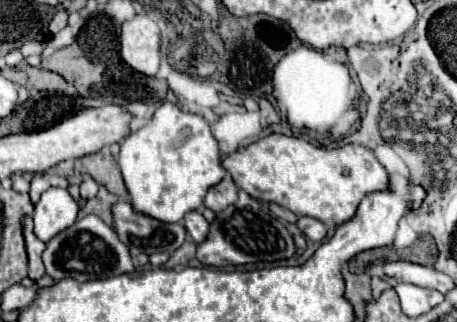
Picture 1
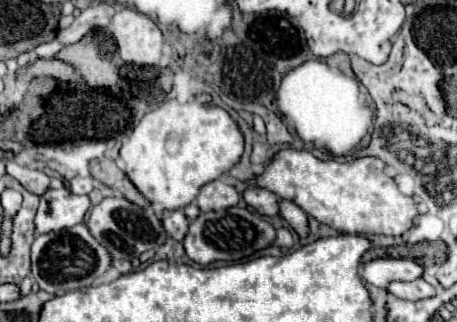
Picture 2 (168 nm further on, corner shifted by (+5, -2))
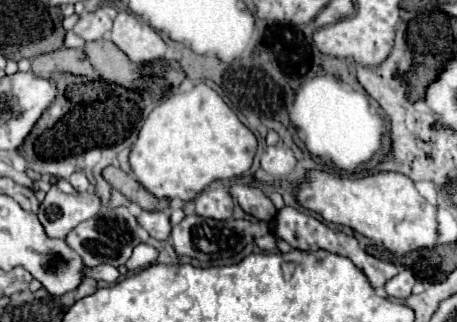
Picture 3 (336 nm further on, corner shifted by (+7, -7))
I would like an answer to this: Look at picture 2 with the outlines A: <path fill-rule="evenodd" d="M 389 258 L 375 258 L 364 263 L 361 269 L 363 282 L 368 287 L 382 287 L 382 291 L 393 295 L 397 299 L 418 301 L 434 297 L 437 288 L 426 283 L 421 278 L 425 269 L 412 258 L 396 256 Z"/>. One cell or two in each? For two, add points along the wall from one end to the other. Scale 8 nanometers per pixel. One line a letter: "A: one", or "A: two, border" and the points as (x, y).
A: two, border (420, 278), (392, 280), (387, 285), (386, 291)

